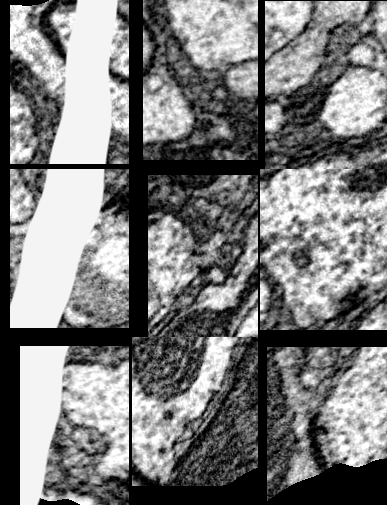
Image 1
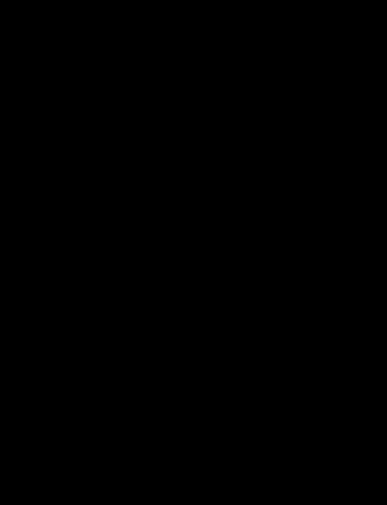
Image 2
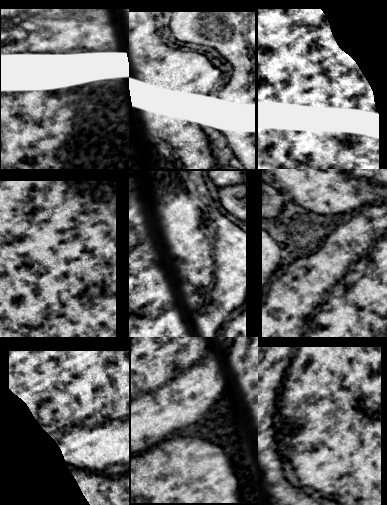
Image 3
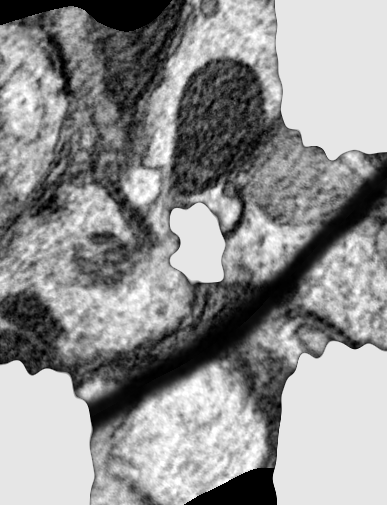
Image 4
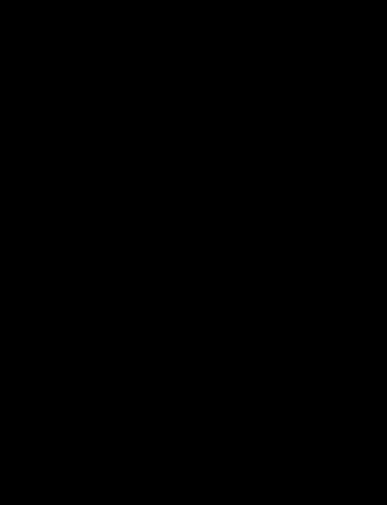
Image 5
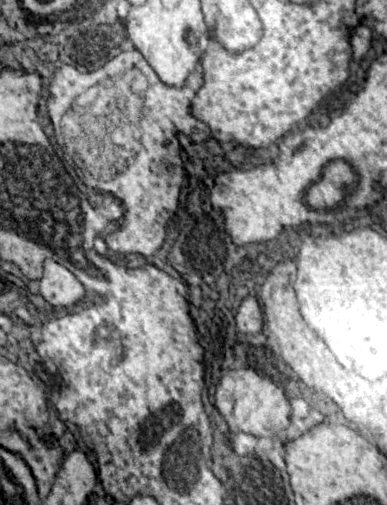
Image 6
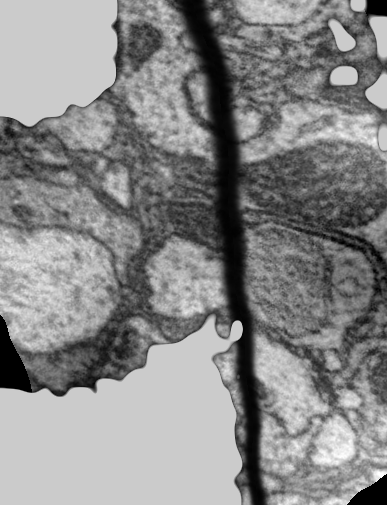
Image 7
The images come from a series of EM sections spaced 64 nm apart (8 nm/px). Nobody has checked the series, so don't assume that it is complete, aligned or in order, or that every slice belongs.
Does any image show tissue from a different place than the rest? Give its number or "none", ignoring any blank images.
3

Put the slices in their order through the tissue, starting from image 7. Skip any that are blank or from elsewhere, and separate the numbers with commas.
7, 4, 6, 1

